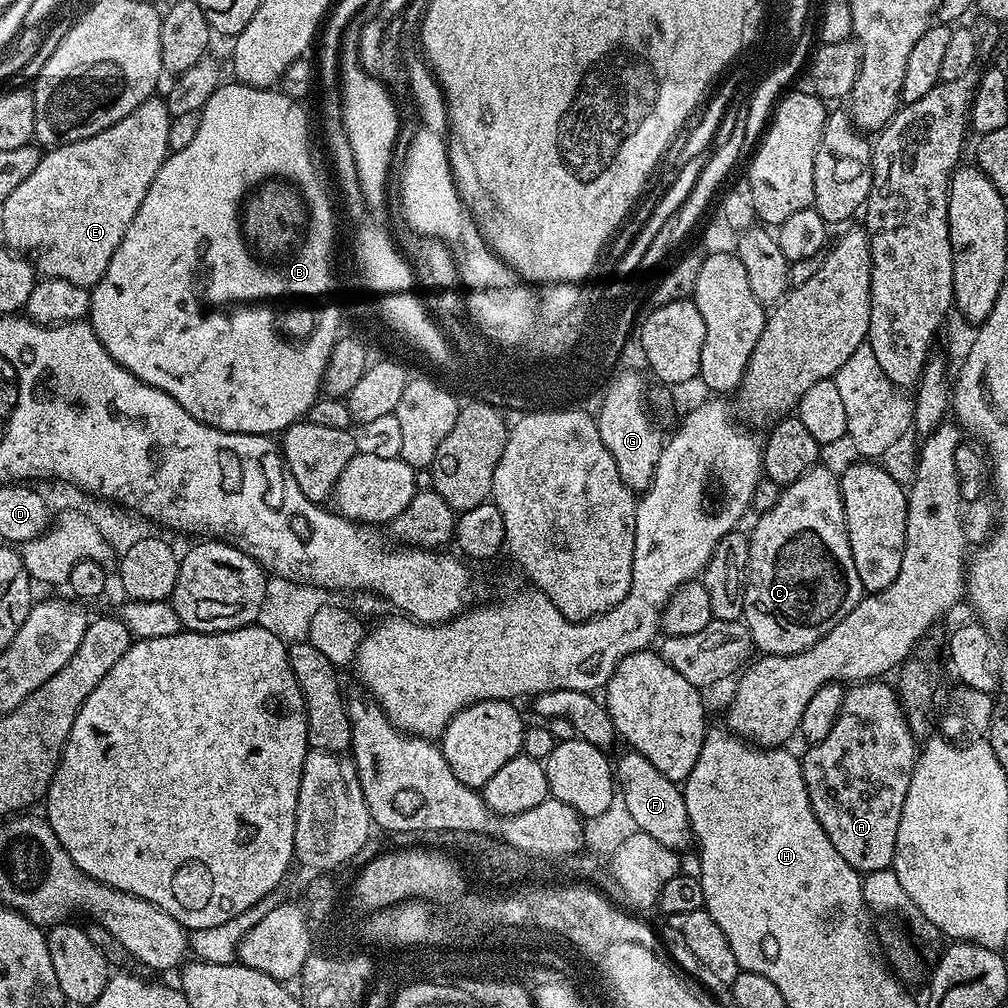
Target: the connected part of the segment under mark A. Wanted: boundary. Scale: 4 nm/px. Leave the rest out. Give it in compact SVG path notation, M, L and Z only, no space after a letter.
M880 678L853 683L845 691L834 730L830 730L822 742L811 745L809 752L802 756L810 806L822 830L826 830L826 838L834 842L834 850L861 874L893 867L899 820L918 753L917 737L908 724L897 689L884 683L888 682Z

